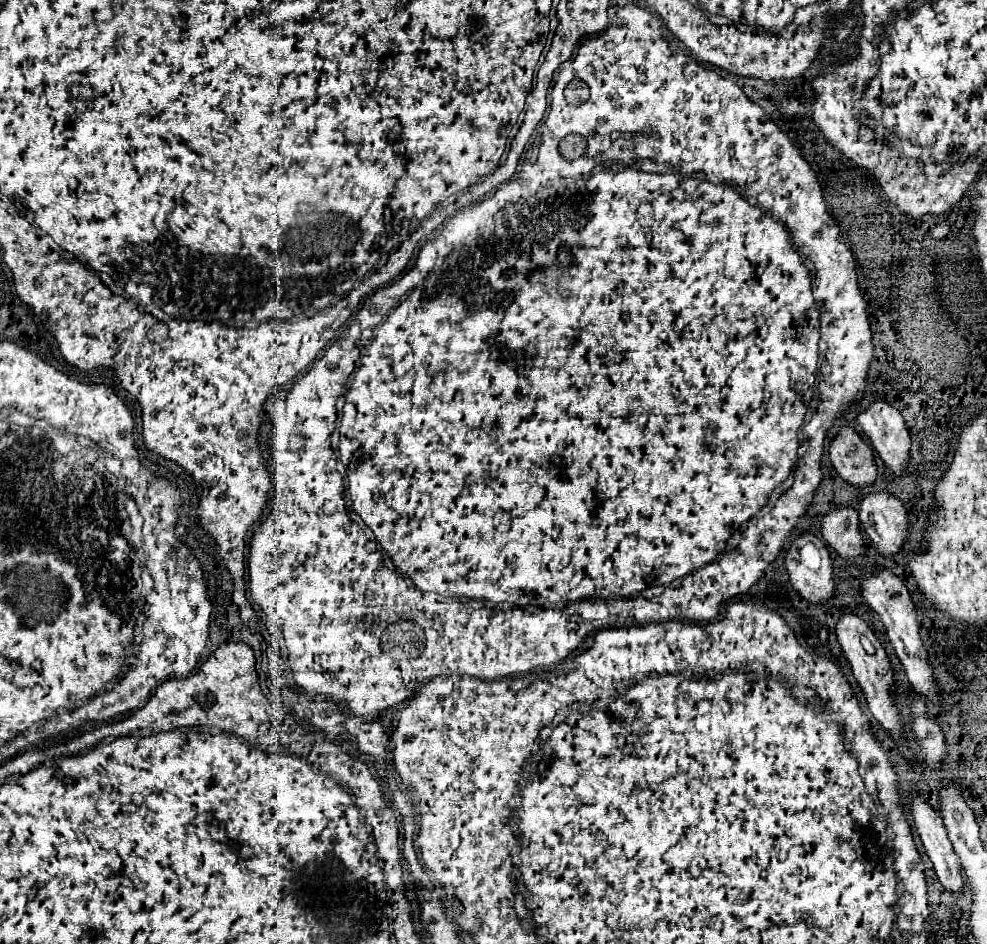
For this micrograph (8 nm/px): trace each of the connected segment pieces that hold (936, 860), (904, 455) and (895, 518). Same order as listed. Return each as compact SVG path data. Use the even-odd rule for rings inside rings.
M923 798L911 800L911 812L923 848L929 860L933 862L937 880L943 884L947 892L951 892L955 898L961 898L965 890L965 876L961 872L959 858L953 852L951 840L947 838L941 814L935 812Z
M879 400L871 404L871 410L865 410L857 416L857 424L869 436L873 448L877 450L885 466L891 468L893 476L907 476L911 440L903 416L895 408Z
M889 492L869 494L859 504L859 522L877 552L891 558L901 552L909 536L909 516L899 498Z

